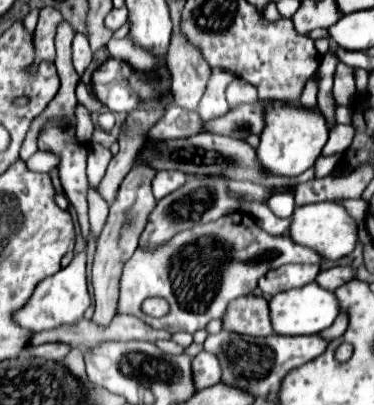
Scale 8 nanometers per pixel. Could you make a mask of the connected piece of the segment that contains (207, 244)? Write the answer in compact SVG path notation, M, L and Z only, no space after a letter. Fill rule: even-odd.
M243 211L225 215L211 223L201 223L197 227L191 227L187 231L179 231L169 241L151 247L151 249L137 249L133 257L125 263L123 275L121 275L121 299L117 313L129 313L151 325L153 329L165 329L169 333L179 331L199 331L203 329L211 319L223 319L225 309L229 307L229 301L241 295L249 295L255 287L261 275L269 271L269 263L323 263L323 257L317 251L311 251L309 247L303 247L295 243L289 235L269 235L263 231L255 219ZM147 297L163 297L169 301L171 311L165 319L149 319L141 313L141 303Z

